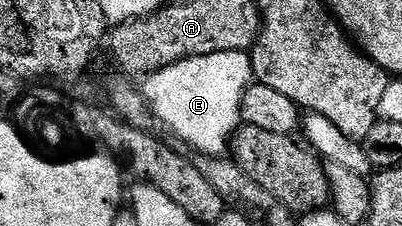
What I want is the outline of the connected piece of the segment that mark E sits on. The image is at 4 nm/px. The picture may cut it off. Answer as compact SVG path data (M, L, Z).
M241 50L196 56L157 70L145 82L146 100L150 103L151 115L156 116L157 121L159 118L180 141L187 142L194 152L222 156L227 153L228 143L242 122L242 93L252 82L252 58L249 53Z

